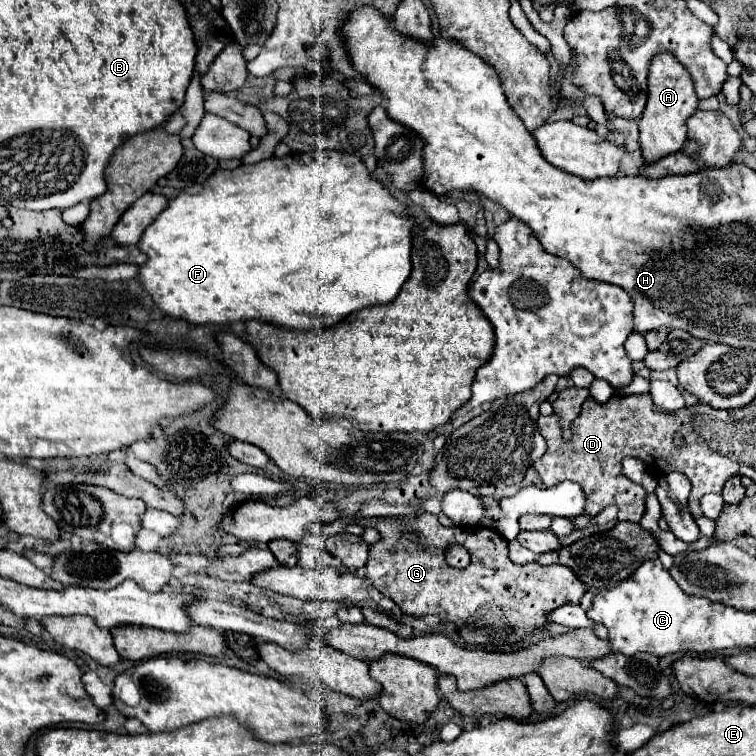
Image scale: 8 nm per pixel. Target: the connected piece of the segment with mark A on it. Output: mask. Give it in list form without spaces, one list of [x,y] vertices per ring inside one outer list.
[[[660,51],[650,63],[648,103],[640,117],[640,147],[646,163],[654,163],[682,147],[686,141],[686,119],[696,111],[696,105],[698,97],[694,93],[694,83],[688,69],[684,69],[684,65],[680,65],[680,61],[676,61],[676,57],[668,51]]]

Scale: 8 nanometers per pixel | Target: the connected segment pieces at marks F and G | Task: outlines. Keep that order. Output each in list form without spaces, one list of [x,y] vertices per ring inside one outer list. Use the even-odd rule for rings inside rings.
[[[314,151],[314,153],[290,153],[284,159],[264,159],[254,165],[240,165],[236,169],[220,169],[216,171],[208,183],[204,185],[202,195],[182,193],[168,203],[168,207],[148,225],[142,233],[138,249],[146,253],[148,261],[140,265],[138,281],[142,289],[152,297],[156,307],[170,317],[184,319],[196,325],[230,325],[234,321],[262,319],[268,323],[276,323],[292,329],[324,329],[336,325],[350,313],[366,307],[390,303],[404,281],[410,275],[410,249],[412,249],[412,221],[406,217],[404,205],[396,201],[388,189],[384,189],[378,181],[372,179],[364,163],[350,153],[336,151]]]
[[[422,513],[410,525],[398,525],[394,519],[384,519],[378,523],[378,531],[382,539],[372,545],[370,559],[366,563],[366,577],[372,585],[384,595],[390,597],[404,615],[410,617],[424,617],[424,615],[438,615],[444,623],[454,623],[460,637],[468,645],[482,645],[492,651],[512,651],[514,645],[530,639],[536,629],[544,629],[550,621],[548,615],[566,603],[580,603],[582,595],[586,593],[586,585],[572,573],[572,569],[564,565],[550,565],[542,567],[536,561],[528,565],[516,565],[508,557],[508,541],[500,537],[496,529],[460,529],[460,527],[442,527],[438,517],[432,513]],[[402,531],[414,531],[420,535],[420,543],[412,543],[402,537]],[[448,543],[462,543],[470,553],[470,565],[466,569],[452,569],[444,561],[444,549]]]

